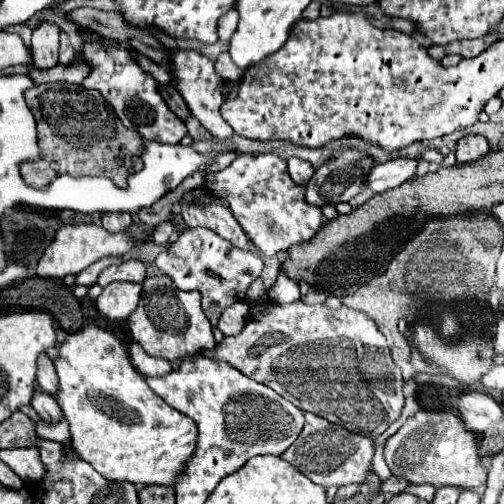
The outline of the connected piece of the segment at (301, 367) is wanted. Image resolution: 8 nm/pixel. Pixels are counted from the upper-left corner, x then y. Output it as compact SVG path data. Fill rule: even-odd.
M293 301L289 305L271 303L263 311L251 311L249 319L239 335L223 337L221 343L211 351L203 351L209 357L225 361L245 373L247 377L269 385L281 397L291 401L303 411L311 411L331 423L347 427L347 431L361 433L367 437L381 435L403 411L403 377L401 369L391 359L391 351L377 323L363 311L339 307L329 309L327 305L305 305Z

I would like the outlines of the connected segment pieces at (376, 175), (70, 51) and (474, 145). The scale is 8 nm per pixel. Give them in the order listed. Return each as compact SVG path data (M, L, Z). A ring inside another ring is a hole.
M397 157L387 163L375 165L367 175L367 187L373 193L383 193L385 189L399 187L401 183L415 177L417 165L419 165L419 159L411 159L411 157Z
M61 33L61 49L59 49L59 63L63 65L71 65L73 59L75 59L75 49L67 37L67 33Z
M469 135L457 141L457 161L459 163L471 163L483 155L487 155L489 151L489 143L483 135Z

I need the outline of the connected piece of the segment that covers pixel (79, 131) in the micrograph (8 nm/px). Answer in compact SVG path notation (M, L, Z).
M43 83L27 89L25 99L37 121L37 141L41 149L35 165L21 165L21 175L31 187L47 187L57 173L69 173L73 177L105 175L119 187L125 185L127 173L131 173L137 165L135 161L139 161L143 139L137 131L121 123L99 91L73 83Z

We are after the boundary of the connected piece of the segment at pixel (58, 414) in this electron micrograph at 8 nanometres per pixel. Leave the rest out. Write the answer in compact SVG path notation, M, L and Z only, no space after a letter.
M35 391L35 395L31 397L31 407L39 413L39 417L43 421L61 421L63 419L63 411L59 409L57 401L53 395L47 395L45 391Z

